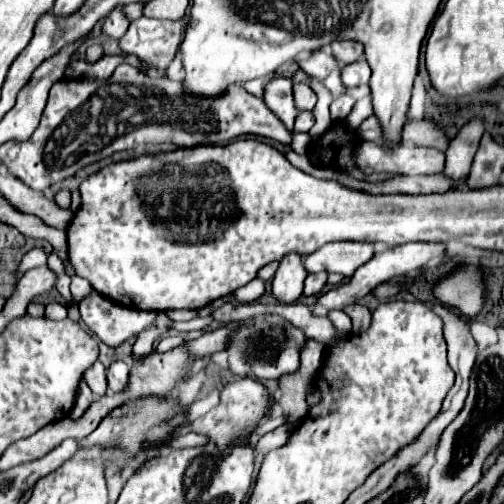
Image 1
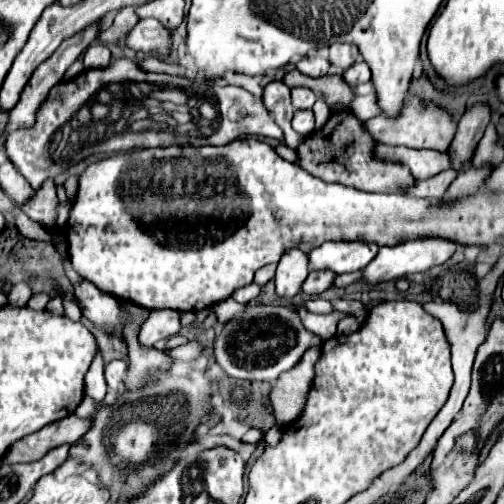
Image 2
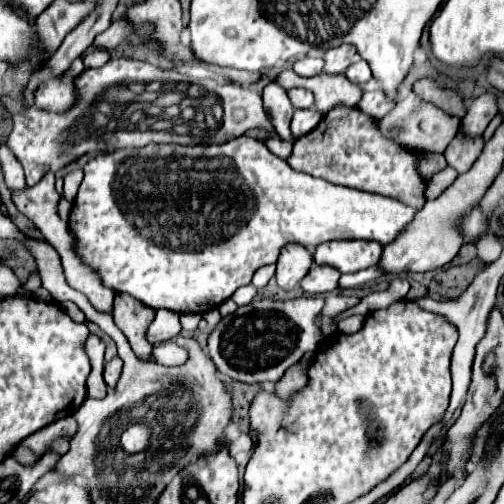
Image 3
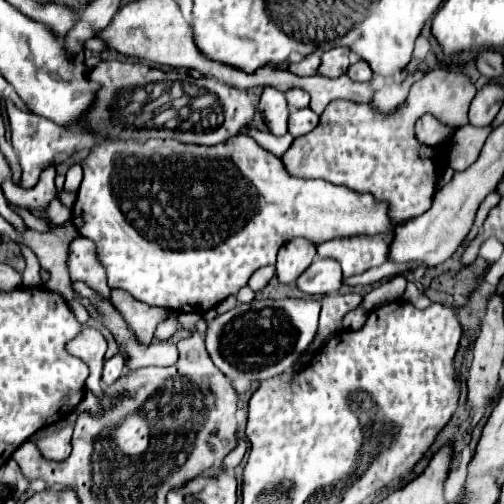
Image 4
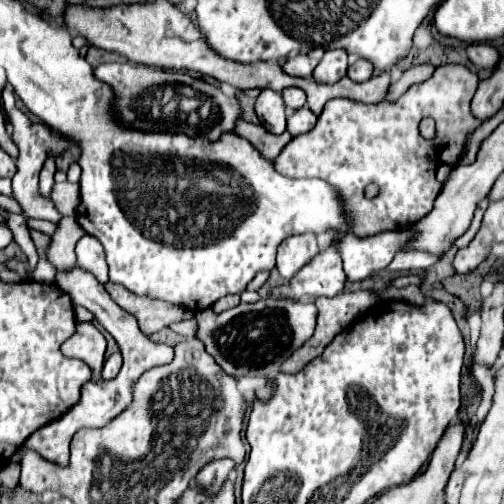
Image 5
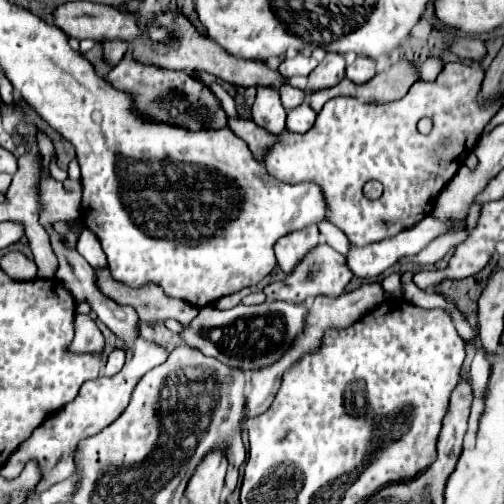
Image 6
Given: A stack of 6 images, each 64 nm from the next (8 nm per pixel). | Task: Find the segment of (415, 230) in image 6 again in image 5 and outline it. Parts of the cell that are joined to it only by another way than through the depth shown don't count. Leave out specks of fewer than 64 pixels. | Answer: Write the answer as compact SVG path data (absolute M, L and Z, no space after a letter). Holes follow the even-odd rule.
M412 230L384 232L370 238L356 238L352 234L346 234L338 244L338 252L342 254L348 280L364 280L374 272L384 270L412 238Z

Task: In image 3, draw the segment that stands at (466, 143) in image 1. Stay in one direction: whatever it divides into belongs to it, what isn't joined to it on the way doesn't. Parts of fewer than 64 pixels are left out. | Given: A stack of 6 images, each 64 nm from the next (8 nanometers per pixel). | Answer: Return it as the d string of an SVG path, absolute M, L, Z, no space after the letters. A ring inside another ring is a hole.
M484 92L482 96L478 96L470 108L466 118L462 120L462 126L468 134L482 134L488 126L488 122L498 114L498 104L496 104L496 94L492 92Z

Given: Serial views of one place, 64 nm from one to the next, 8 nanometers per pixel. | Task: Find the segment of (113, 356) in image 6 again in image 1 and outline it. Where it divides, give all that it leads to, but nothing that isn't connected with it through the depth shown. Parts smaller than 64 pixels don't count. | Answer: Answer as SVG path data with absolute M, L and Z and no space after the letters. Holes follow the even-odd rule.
M112 362L110 368L106 370L108 376L108 386L112 392L120 392L126 388L128 384L128 374L130 374L130 366L126 362Z

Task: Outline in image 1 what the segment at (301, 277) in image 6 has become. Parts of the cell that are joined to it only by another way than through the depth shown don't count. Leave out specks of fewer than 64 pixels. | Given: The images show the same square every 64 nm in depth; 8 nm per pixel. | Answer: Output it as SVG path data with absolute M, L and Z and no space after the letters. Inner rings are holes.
M326 272L308 274L308 278L306 278L306 282L304 282L304 294L306 294L306 296L312 296L312 294L322 292L322 288L326 286L326 280L328 280L328 274L326 274Z

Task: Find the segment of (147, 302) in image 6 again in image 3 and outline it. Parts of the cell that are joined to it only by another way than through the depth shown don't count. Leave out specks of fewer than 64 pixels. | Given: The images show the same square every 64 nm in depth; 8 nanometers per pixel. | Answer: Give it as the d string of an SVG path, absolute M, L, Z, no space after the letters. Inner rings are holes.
M116 294L114 298L112 316L138 358L148 358L152 352L153 345L146 340L146 330L155 314L154 308L146 308L146 304L136 302L128 294Z

